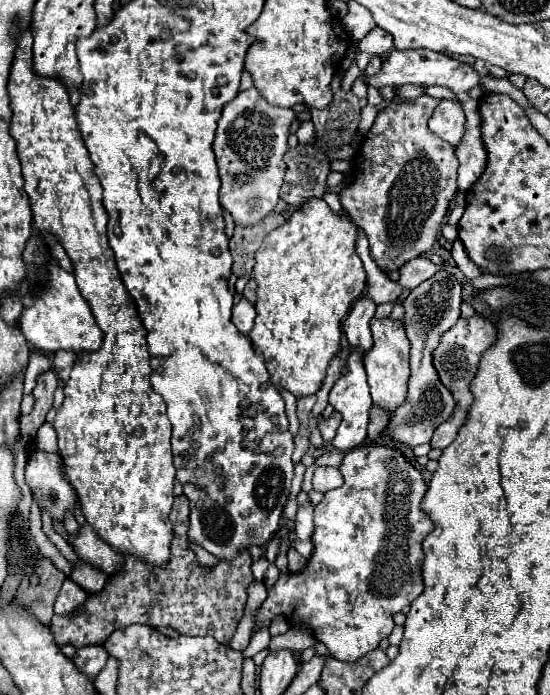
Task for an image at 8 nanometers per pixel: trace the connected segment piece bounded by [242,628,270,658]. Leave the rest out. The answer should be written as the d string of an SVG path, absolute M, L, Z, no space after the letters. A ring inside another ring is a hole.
M262 628L262 630L258 630L258 632L252 636L248 648L244 648L242 654L244 654L244 658L254 658L254 656L256 656L260 650L264 650L268 644L270 644L270 632L268 632L268 628Z

